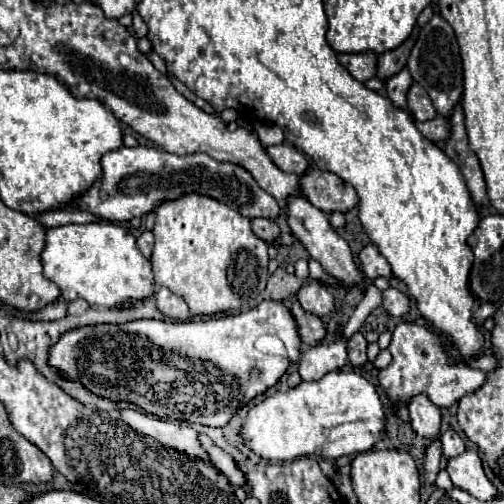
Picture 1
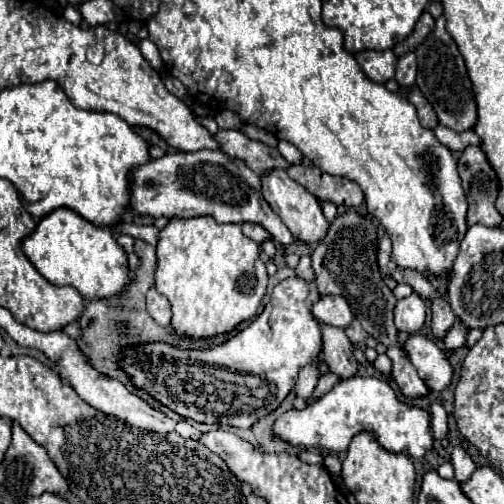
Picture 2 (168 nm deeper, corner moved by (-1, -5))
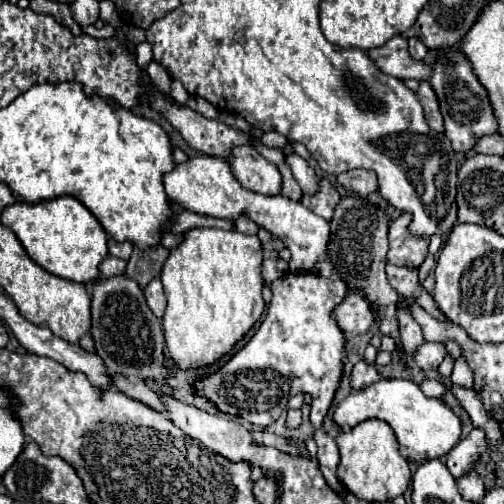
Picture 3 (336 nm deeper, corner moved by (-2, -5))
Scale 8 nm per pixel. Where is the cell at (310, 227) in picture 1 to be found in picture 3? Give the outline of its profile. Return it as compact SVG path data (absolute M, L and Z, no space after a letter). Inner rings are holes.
M250 144L234 146L228 156L228 164L234 178L244 188L258 194L266 194L266 196L280 194L282 176L278 168L272 162L268 162L262 154L258 154L254 146Z

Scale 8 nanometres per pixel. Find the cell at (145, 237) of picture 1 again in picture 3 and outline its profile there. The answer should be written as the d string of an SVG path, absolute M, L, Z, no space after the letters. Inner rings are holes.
M108 256L106 260L102 260L102 264L100 264L98 270L100 270L102 278L108 278L108 276L114 276L114 274L122 274L126 270L126 262L118 260L114 256Z

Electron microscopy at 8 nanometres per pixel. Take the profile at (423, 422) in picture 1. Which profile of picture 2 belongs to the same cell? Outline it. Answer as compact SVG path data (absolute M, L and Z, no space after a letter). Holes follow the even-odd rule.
M347 210L345 214L339 214L331 226L327 238L315 246L311 260L315 270L315 284L321 296L325 294L339 294L343 296L349 306L353 308L355 318L361 322L365 332L373 336L377 342L387 346L387 356L393 362L393 380L401 388L405 398L423 398L429 390L425 382L417 376L413 364L409 362L403 348L397 344L397 328L393 324L393 308L395 308L395 296L391 290L383 284L383 278L377 268L375 260L377 250L377 230L375 224L363 216L359 216L355 210Z

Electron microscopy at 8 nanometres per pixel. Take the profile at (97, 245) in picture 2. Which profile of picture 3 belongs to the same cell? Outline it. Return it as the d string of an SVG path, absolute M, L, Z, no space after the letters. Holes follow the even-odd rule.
M58 196L40 200L36 204L16 200L2 212L2 224L6 224L22 242L28 256L50 274L72 282L88 282L98 278L98 266L108 258L106 232L94 214L74 196Z

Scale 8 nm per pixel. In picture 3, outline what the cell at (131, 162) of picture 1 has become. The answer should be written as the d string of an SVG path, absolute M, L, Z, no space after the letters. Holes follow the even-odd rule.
M198 156L190 158L184 164L178 164L170 174L164 176L166 194L172 202L178 202L190 212L208 214L214 218L228 218L236 220L242 212L248 212L248 216L274 236L278 236L286 248L290 248L290 272L308 272L314 268L316 260L326 254L326 244L330 242L330 222L320 218L318 214L304 208L300 202L292 202L284 196L262 196L256 192L250 192L238 184L238 180L232 176L230 166L224 158L216 156Z

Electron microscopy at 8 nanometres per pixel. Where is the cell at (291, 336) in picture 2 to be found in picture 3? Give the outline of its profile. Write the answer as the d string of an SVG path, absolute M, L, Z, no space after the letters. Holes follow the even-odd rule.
M318 272L284 274L282 278L272 282L270 290L272 302L258 332L218 372L198 380L196 390L202 396L210 398L222 412L242 416L244 420L260 428L266 428L268 424L278 420L294 394L310 394L312 414L314 410L316 414L320 414L320 422L316 422L314 434L314 440L318 444L316 458L320 464L320 472L328 486L344 498L346 488L336 478L336 466L340 462L338 448L334 444L334 438L326 434L322 424L340 386L346 362L346 340L334 320L334 308L352 290L344 280L324 278Z

